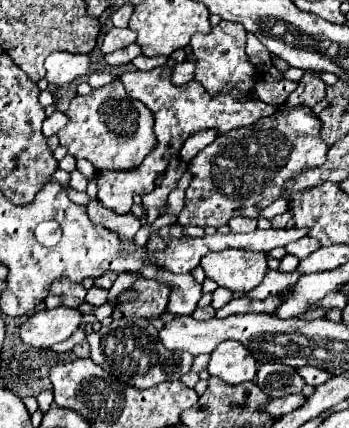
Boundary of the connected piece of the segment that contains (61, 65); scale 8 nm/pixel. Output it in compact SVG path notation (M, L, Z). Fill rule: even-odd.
M52 52L46 58L44 66L46 66L48 82L52 82L56 86L64 86L76 78L86 76L90 58L80 56L80 54L68 54L68 52Z

